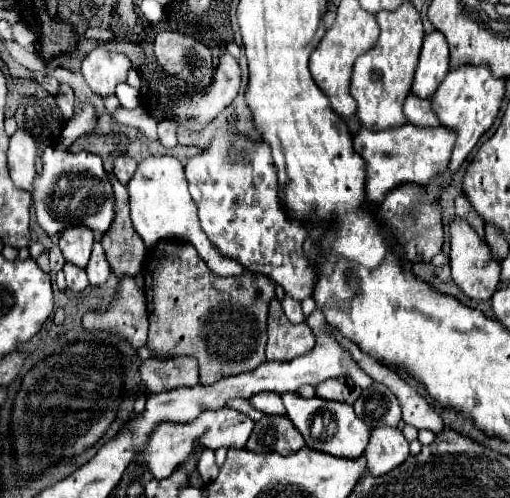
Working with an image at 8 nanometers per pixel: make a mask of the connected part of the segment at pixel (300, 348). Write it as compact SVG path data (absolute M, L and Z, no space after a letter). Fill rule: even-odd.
M274 298L268 310L268 344L266 344L266 360L268 362L290 362L298 354L310 352L314 346L312 330L302 322L292 326L280 302Z

